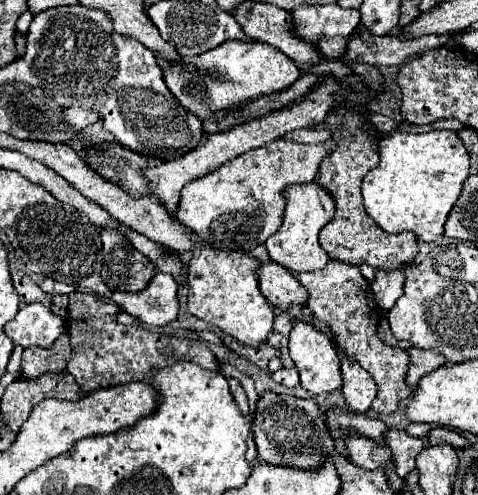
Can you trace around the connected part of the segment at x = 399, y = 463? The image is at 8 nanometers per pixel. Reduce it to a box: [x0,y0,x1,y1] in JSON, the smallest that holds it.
[384,427,422,479]

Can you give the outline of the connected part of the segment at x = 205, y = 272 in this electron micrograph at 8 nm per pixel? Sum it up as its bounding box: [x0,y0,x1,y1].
[188,247,274,347]

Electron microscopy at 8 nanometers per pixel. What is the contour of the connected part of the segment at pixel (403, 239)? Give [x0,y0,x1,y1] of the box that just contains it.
[318,107,418,269]

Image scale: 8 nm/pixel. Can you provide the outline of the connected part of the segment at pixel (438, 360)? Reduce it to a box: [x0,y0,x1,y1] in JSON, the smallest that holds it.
[406,347,446,389]

